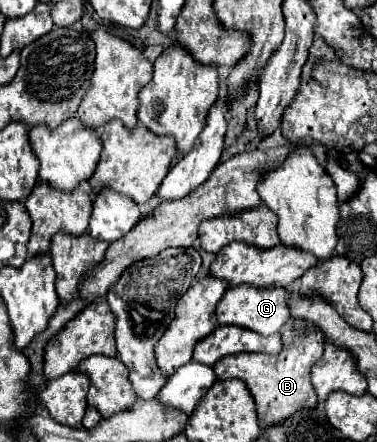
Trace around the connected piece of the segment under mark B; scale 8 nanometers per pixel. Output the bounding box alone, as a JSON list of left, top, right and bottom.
[214,318,324,426]

